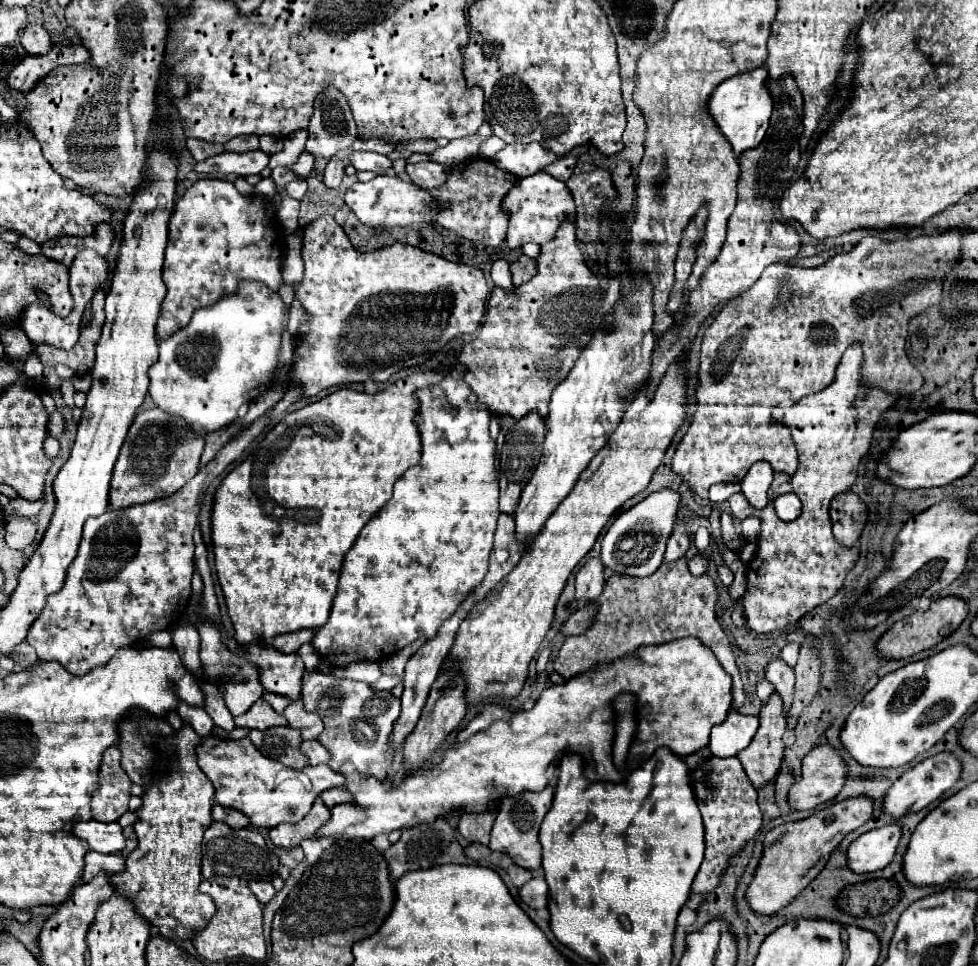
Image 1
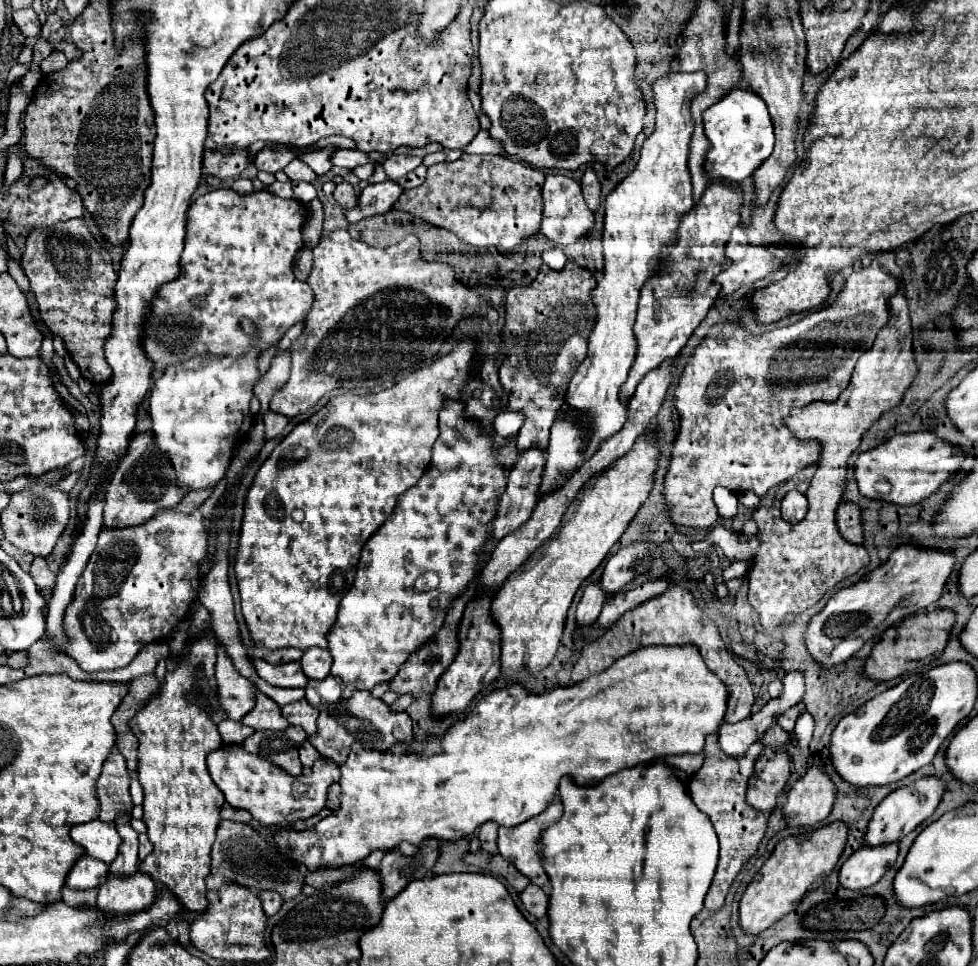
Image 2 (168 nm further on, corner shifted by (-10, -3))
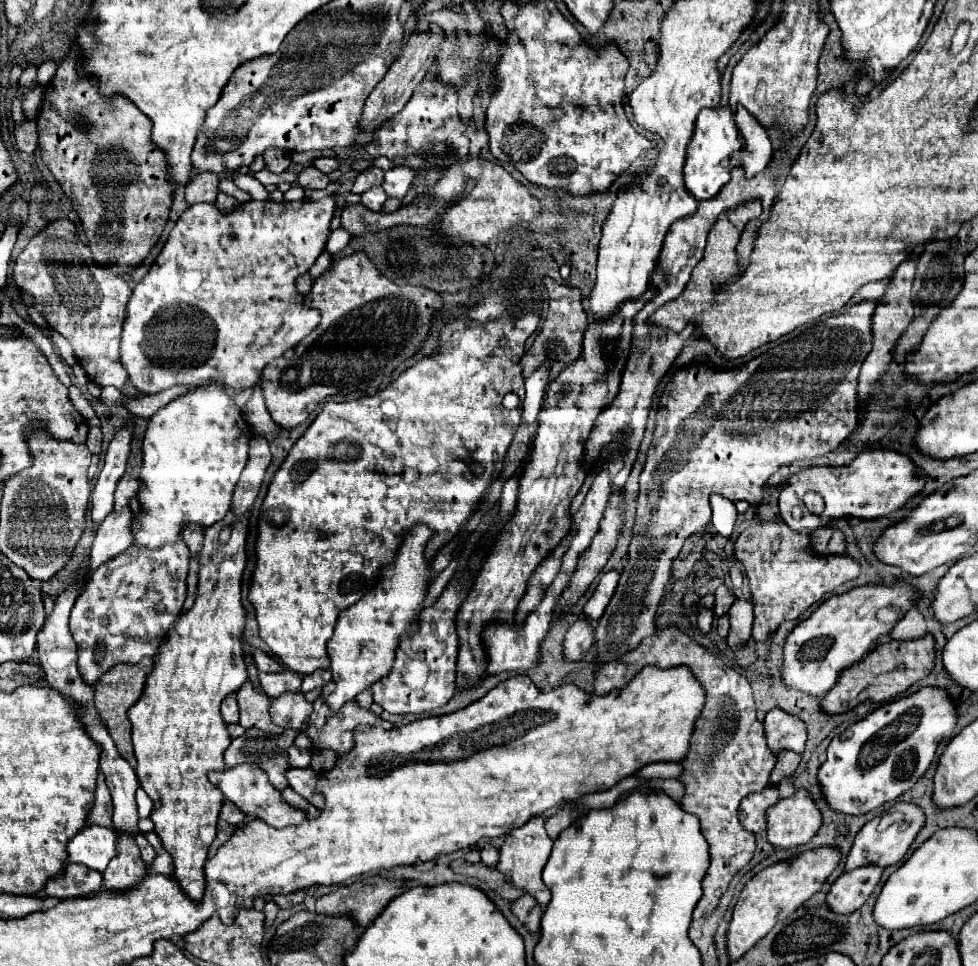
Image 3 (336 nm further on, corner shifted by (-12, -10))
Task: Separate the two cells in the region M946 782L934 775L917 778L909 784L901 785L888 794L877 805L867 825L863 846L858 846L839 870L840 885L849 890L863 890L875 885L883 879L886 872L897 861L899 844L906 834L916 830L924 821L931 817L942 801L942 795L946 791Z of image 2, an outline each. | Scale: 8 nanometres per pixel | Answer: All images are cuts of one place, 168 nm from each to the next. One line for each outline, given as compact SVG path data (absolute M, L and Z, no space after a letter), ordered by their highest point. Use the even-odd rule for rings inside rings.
M934 775L917 778L909 784L901 785L888 794L877 805L867 825L863 844L865 846L884 846L886 843L901 842L906 834L916 830L924 821L931 817L942 801L942 795L946 791L946 782Z
M899 844L858 846L839 870L840 885L849 890L863 890L878 883L897 861Z

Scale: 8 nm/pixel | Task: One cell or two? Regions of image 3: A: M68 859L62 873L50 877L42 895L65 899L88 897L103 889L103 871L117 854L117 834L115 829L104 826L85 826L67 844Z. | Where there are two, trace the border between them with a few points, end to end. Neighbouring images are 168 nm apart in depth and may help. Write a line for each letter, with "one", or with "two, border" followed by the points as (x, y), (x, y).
A: two, border (67, 861), (80, 863), (102, 872)

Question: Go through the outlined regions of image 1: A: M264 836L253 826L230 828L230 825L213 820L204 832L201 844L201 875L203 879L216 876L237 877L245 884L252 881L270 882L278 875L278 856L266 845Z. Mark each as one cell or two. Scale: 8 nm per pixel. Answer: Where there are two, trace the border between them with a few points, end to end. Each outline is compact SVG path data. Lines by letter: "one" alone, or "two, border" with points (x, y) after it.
A: one

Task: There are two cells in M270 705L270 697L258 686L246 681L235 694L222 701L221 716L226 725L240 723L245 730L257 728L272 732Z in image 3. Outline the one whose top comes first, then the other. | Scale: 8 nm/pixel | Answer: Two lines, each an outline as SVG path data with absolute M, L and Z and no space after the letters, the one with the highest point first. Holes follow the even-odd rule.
M246 681L235 692L239 707L239 723L245 730L257 728L272 732L273 723L269 714L270 697L262 689Z
M230 694L222 701L221 716L226 725L239 723L239 707L235 694Z

